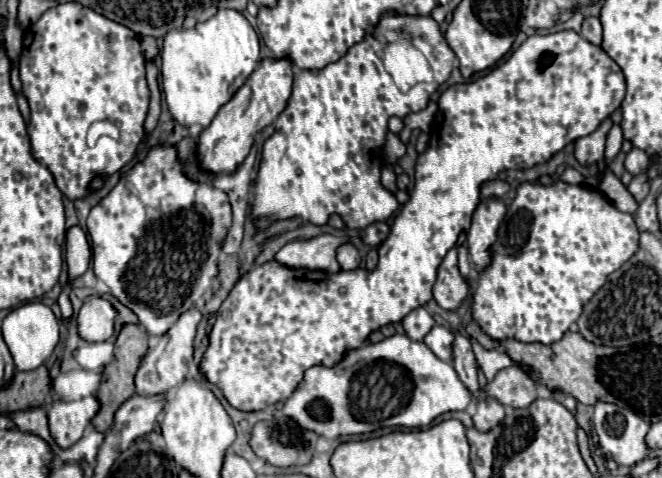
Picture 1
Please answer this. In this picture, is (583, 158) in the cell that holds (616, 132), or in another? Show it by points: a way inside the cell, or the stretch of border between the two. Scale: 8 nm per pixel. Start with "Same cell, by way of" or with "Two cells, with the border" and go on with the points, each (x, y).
Two cells, with the border (606, 160), (604, 155), (608, 133), (610, 132), (610, 129), (613, 127), (614, 123)

